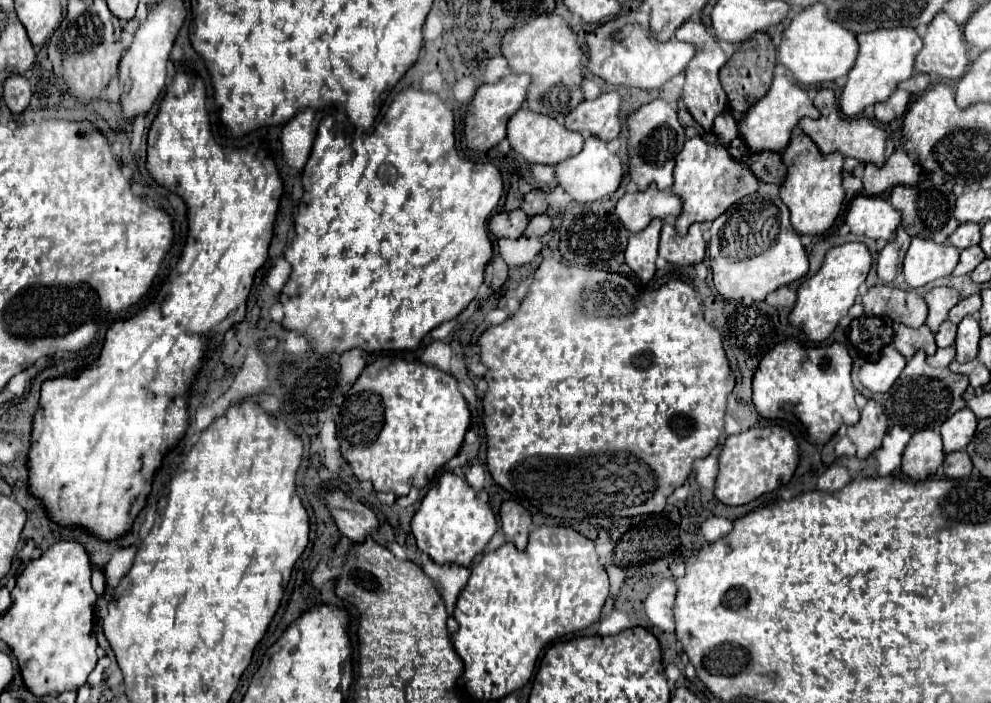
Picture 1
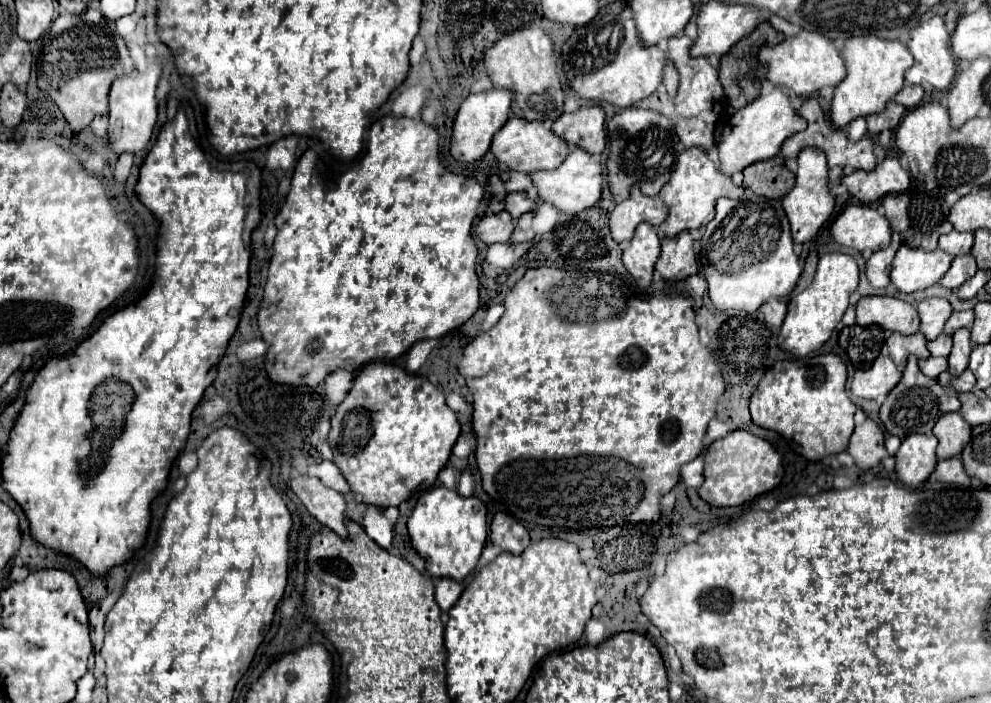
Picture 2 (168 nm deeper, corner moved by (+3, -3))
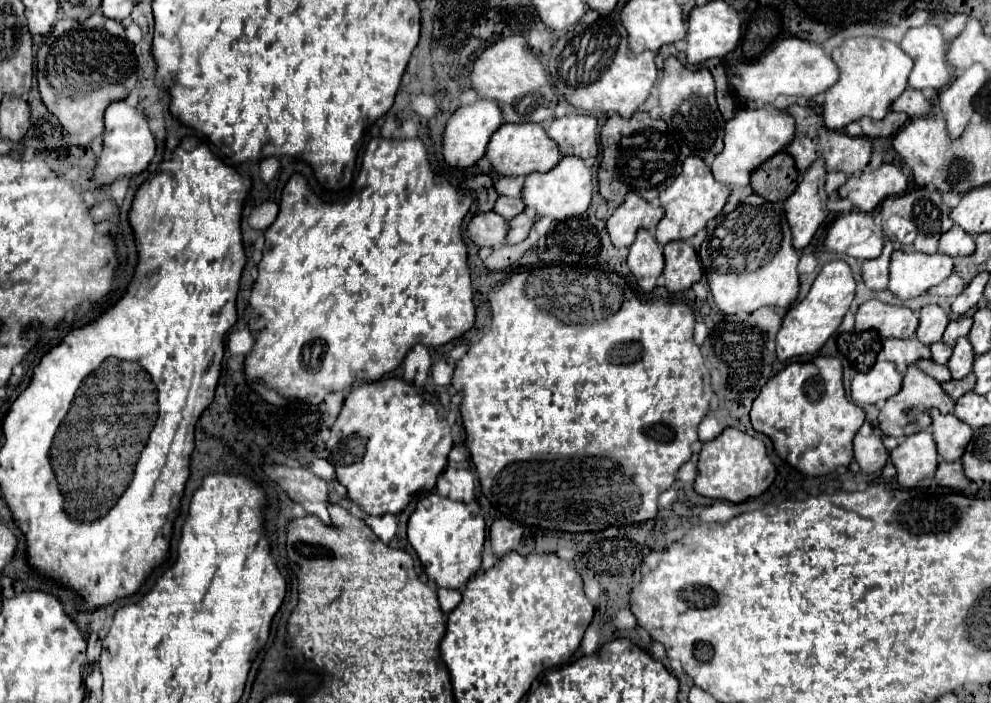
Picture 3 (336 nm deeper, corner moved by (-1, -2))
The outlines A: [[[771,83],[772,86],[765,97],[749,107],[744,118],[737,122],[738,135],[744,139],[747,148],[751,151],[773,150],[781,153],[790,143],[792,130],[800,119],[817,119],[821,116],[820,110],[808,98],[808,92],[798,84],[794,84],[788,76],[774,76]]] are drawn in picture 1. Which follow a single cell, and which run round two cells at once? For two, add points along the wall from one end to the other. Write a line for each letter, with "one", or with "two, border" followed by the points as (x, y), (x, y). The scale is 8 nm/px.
A: one

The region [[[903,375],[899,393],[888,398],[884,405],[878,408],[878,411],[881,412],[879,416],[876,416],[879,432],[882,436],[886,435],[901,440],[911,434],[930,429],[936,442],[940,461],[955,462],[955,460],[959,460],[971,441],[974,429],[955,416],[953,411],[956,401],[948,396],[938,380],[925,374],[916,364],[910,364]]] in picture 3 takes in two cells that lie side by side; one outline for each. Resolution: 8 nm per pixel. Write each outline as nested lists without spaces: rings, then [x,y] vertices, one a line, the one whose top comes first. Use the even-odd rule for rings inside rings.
[[[910,364],[903,375],[902,387],[899,393],[888,398],[884,405],[878,408],[881,414],[876,416],[879,423],[878,430],[882,436],[886,435],[898,440],[930,429],[932,424],[930,411],[939,409],[942,414],[950,414],[954,411],[956,403],[951,396],[948,396],[946,390],[943,390],[938,380],[925,374],[916,364]]]
[[[932,409],[930,416],[930,431],[935,439],[940,461],[959,460],[971,441],[974,429],[964,420],[957,418],[954,412],[942,414],[939,409]]]

